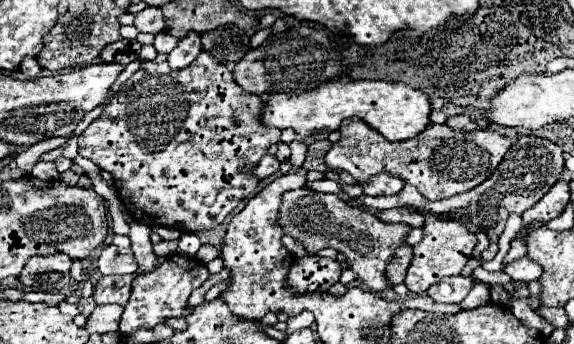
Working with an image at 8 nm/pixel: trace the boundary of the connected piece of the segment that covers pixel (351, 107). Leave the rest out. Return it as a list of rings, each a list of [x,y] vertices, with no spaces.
[[[334,80],[326,82],[314,92],[304,92],[298,96],[272,94],[266,96],[266,110],[262,122],[274,128],[292,128],[302,138],[312,136],[320,130],[338,130],[344,118],[362,118],[370,128],[380,132],[390,142],[400,142],[418,136],[426,126],[430,126],[432,104],[422,90],[414,90],[404,82],[386,80]]]

